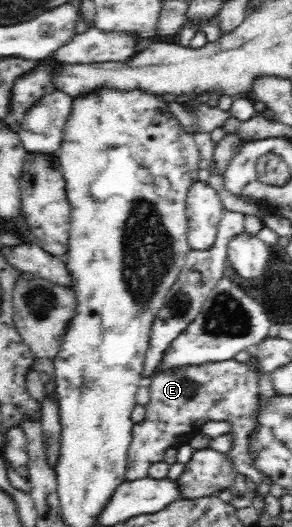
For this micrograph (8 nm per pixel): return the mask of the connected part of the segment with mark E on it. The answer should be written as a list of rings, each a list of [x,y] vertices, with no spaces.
[[[250,353],[248,363],[236,359],[204,362],[204,364],[180,364],[174,369],[158,368],[146,383],[150,390],[150,401],[145,406],[143,422],[132,424],[132,440],[128,448],[128,468],[125,480],[138,480],[148,477],[148,469],[155,462],[164,461],[165,452],[176,447],[176,438],[184,432],[192,434],[196,426],[203,426],[208,420],[226,420],[232,424],[230,438],[232,448],[227,456],[235,471],[244,474],[247,480],[256,484],[262,482],[262,474],[247,454],[246,438],[254,428],[254,408],[258,404],[260,375],[254,355]]]

